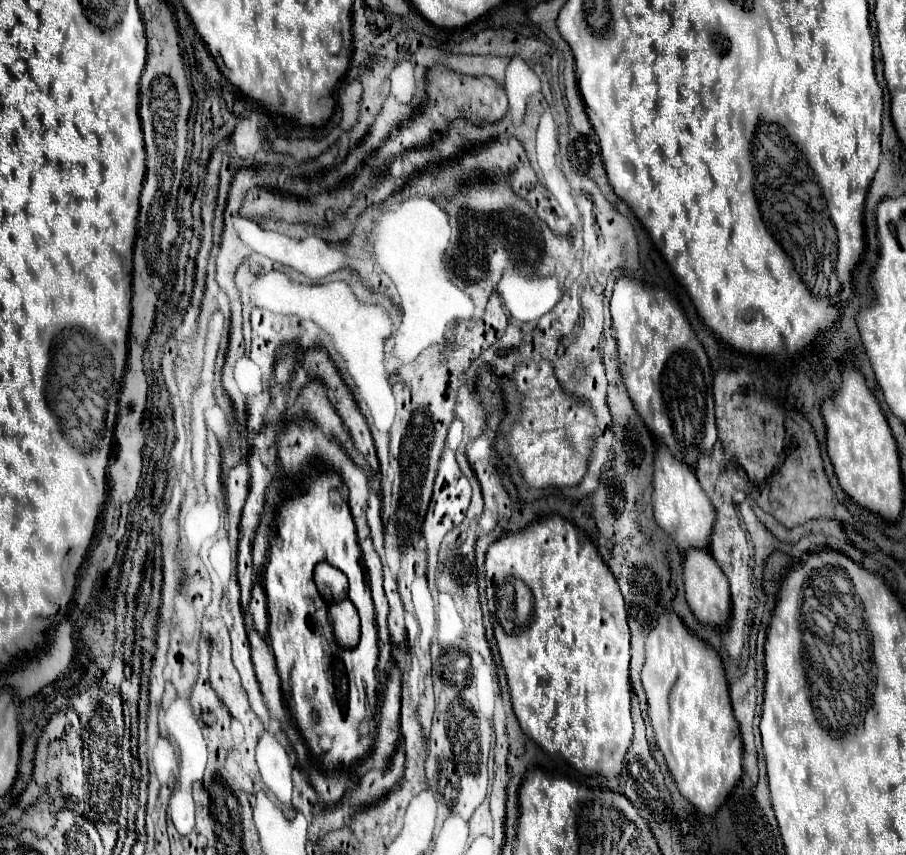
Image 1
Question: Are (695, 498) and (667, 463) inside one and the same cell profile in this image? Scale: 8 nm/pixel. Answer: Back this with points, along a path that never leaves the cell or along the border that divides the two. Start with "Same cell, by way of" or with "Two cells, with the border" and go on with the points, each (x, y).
Same cell, by way of (688, 497)

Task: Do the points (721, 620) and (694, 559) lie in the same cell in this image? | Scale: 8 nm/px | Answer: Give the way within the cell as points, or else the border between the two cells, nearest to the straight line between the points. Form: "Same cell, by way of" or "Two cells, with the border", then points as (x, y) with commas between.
Same cell, by way of (709, 605)

